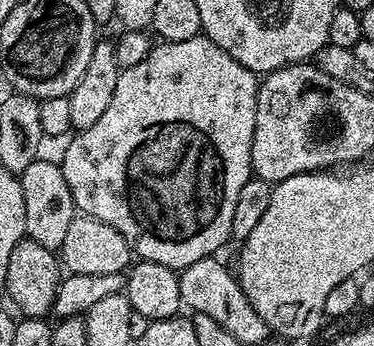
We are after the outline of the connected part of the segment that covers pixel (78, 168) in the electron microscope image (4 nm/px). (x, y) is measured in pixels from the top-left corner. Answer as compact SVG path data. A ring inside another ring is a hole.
M201 35L194 39L160 41L153 44L140 63L134 64L129 69L120 70L118 87L114 87L114 99L110 99L106 112L98 118L98 123L79 130L67 142L69 145L64 149L64 158L59 158L60 170L62 175L66 175L66 187L70 187L70 195L74 199L77 210L85 217L93 217L102 223L110 223L114 231L124 236L133 254L141 261L162 263L166 267L179 271L190 267L190 263L198 263L198 259L206 259L219 254L221 252L219 249L224 244L229 244L232 235L230 222L234 220L234 206L238 203L238 195L242 187L246 187L246 183L254 176L252 140L256 130L257 88L257 74L242 67L238 59L222 51L222 47L218 47L218 43L214 43L209 37Z

